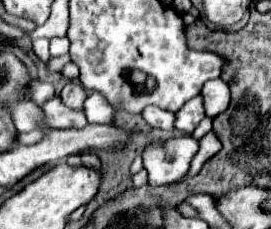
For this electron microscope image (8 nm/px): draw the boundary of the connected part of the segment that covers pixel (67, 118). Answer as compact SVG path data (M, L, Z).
M58 96L46 102L42 110L46 112L48 128L84 128L88 124L84 110L66 108Z

